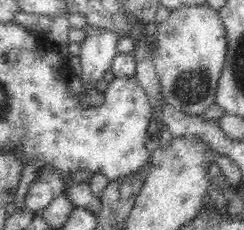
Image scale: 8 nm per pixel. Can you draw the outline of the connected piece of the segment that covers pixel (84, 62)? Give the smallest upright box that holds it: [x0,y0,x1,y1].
[76,26,121,90]

